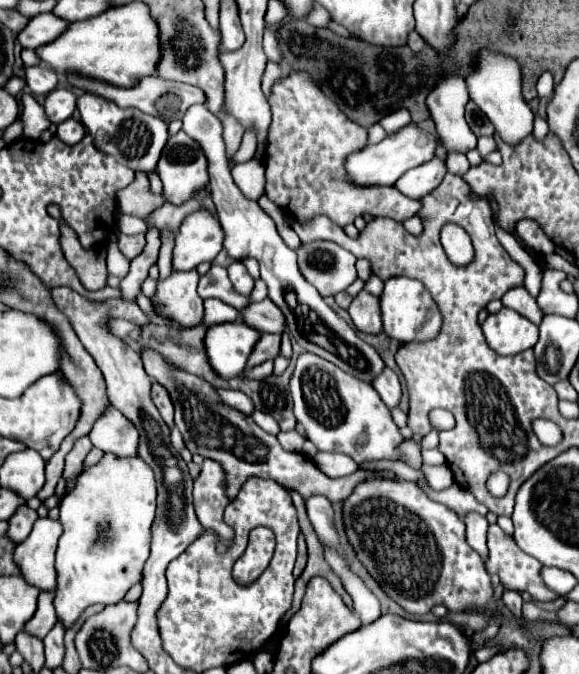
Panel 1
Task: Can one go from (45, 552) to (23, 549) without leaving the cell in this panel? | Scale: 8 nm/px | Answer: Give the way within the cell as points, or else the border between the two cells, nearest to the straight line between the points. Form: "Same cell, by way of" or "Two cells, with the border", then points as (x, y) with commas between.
Same cell, by way of (43, 542)

